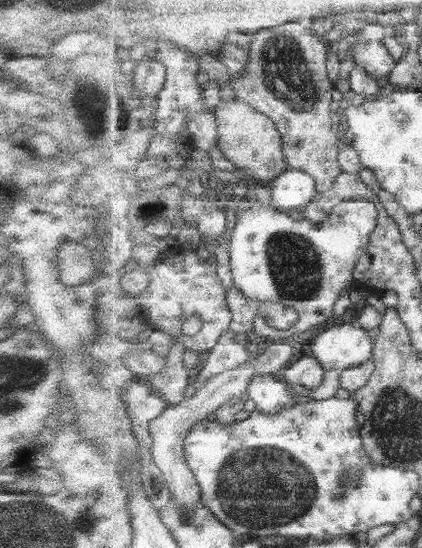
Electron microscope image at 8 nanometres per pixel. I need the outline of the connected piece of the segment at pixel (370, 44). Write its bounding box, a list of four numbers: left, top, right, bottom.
[347,31,396,79]

